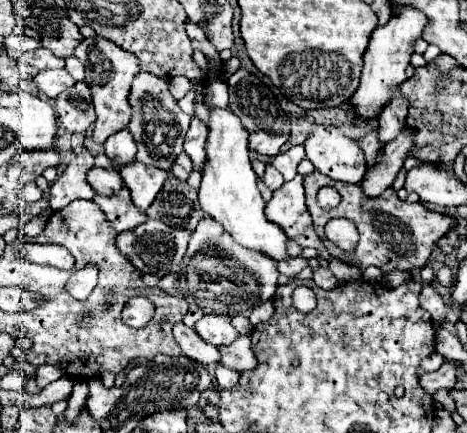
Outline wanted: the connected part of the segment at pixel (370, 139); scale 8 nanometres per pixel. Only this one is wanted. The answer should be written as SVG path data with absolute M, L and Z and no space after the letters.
M378 127L366 131L366 133L358 139L358 145L360 145L360 149L362 149L364 155L366 155L366 165L368 165L368 167L374 167L374 165L376 165L376 155L384 149L384 145L378 141Z

